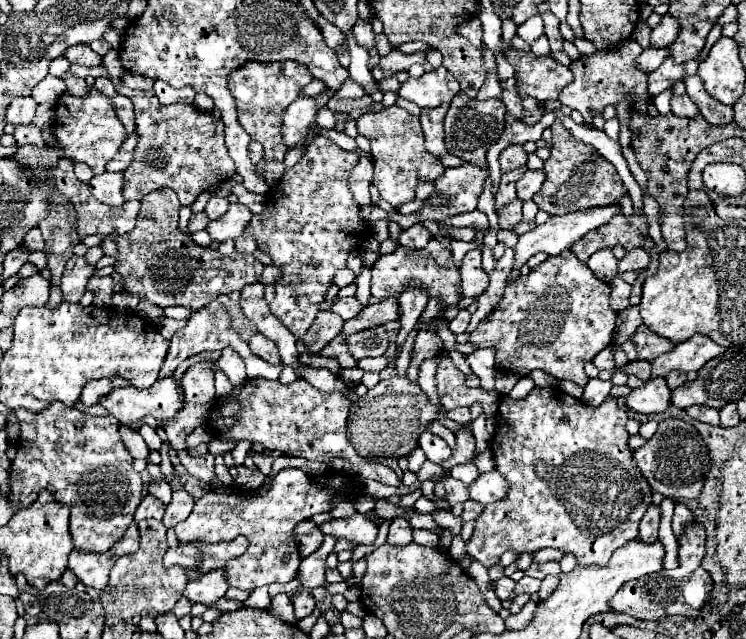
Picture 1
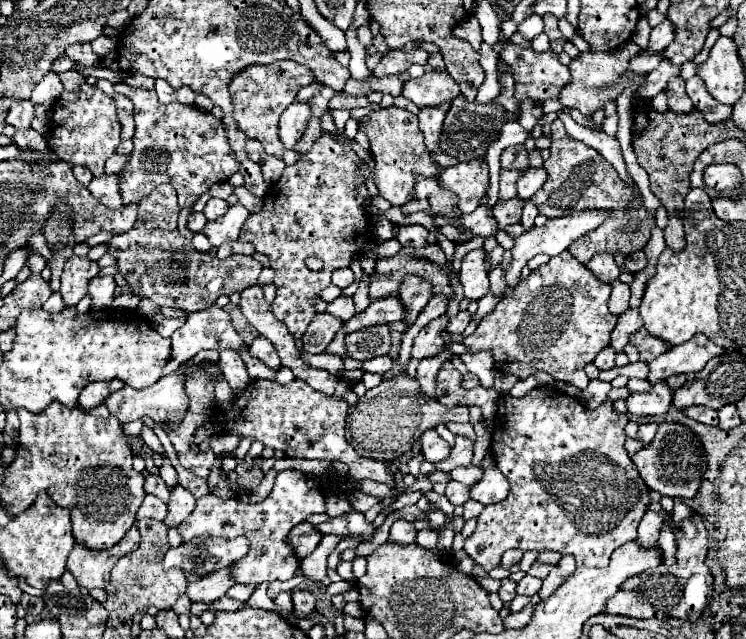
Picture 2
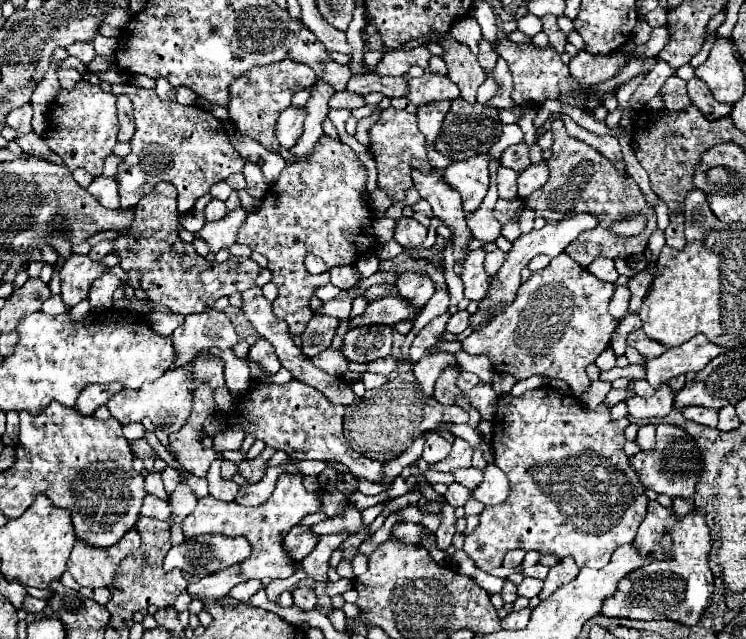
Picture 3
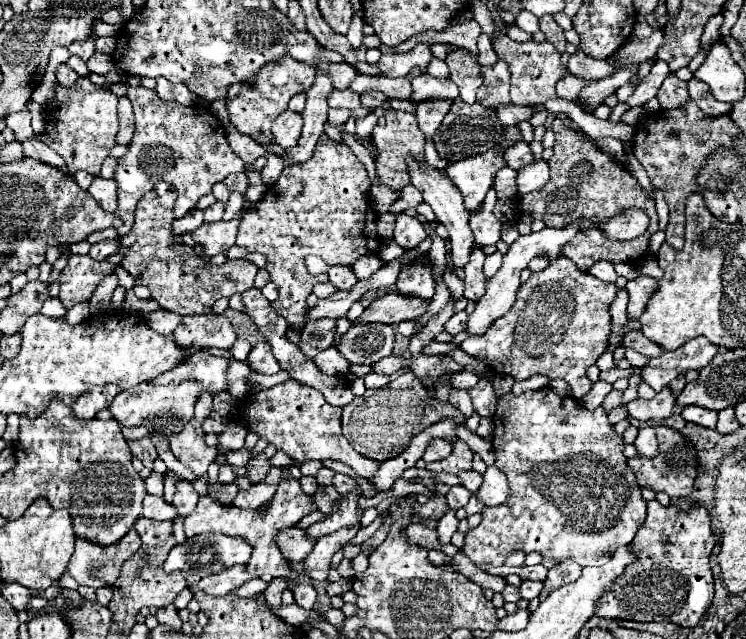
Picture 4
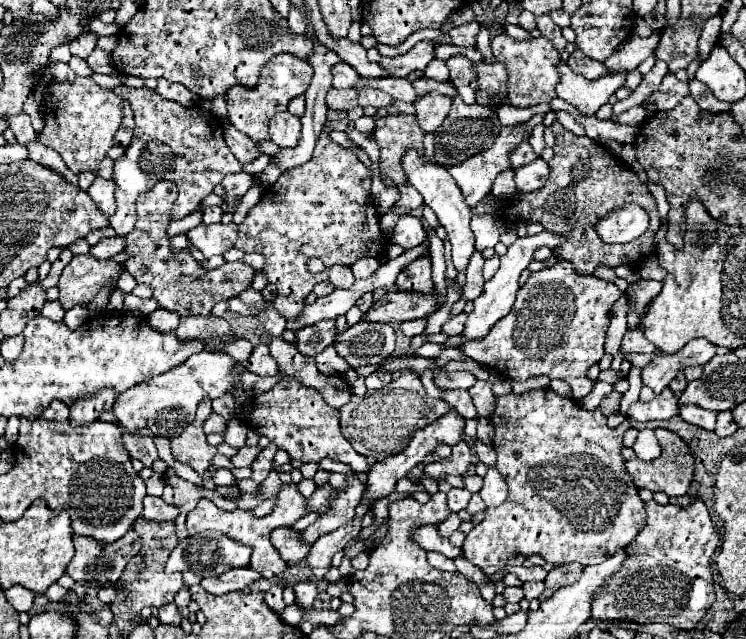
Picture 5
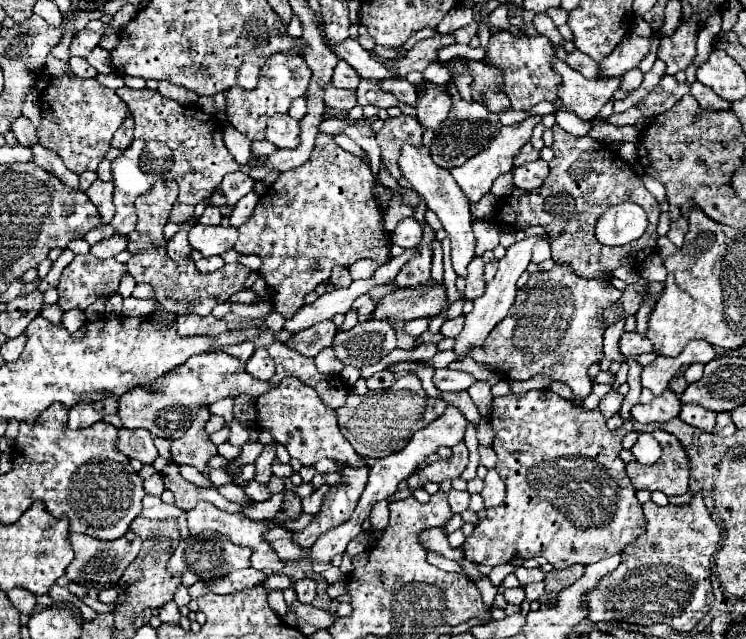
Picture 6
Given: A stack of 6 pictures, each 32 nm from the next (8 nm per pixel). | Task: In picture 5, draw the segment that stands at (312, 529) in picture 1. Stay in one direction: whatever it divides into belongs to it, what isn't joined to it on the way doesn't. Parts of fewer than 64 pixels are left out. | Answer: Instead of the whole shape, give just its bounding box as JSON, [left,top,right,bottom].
[272,528,310,564]

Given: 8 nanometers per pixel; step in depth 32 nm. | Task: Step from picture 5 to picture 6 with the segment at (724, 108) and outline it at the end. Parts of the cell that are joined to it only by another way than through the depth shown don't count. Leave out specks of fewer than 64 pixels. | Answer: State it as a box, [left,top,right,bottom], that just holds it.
[690,82,730,110]

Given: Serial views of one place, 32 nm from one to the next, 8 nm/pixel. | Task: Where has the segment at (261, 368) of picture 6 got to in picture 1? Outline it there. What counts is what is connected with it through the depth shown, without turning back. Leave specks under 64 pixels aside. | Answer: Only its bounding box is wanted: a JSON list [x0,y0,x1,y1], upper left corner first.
[250,334,280,364]

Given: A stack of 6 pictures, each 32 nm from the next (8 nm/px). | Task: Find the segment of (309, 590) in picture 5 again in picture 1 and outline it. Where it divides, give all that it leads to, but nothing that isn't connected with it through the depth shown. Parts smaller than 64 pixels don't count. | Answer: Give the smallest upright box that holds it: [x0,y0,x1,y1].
[292,590,314,620]

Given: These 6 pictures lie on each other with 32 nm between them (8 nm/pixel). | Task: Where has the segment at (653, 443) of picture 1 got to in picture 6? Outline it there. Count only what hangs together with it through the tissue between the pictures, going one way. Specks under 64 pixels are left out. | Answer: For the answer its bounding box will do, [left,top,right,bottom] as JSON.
[626,430,690,496]

